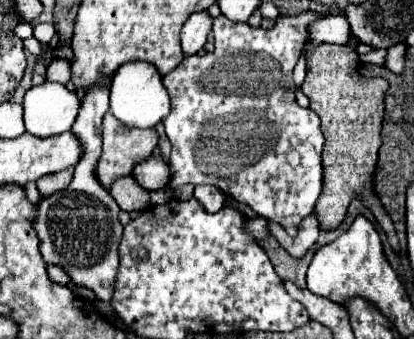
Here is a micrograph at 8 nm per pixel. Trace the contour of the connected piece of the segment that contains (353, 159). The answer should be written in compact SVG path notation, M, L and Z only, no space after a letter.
M324 42L306 52L306 80L300 90L308 96L310 108L320 116L322 132L326 140L322 150L324 184L322 184L322 194L314 208L314 216L318 218L322 232L336 230L344 221L352 198L366 194L368 208L372 210L372 214L378 218L378 224L388 234L390 244L398 248L398 238L392 220L376 200L370 186L370 176L378 160L388 82L384 78L360 76L358 66L360 66L360 56L352 46L336 46Z

